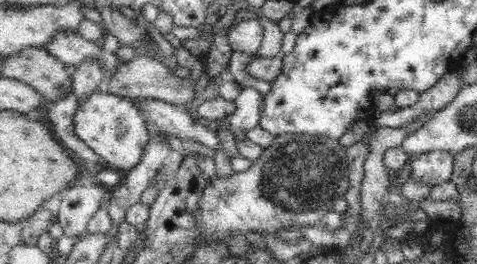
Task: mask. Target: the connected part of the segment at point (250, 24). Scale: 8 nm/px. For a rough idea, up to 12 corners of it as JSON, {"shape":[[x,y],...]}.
{"shape":[[259,20],[233,24],[227,34],[232,50],[255,56],[262,46]]}

